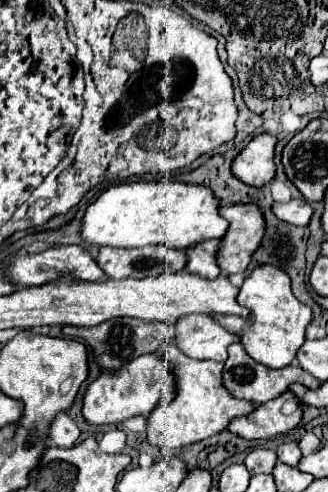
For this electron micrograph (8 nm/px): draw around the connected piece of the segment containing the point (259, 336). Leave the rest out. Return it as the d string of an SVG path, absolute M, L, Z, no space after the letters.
M257 266L243 282L239 292L239 302L245 302L249 308L249 316L223 316L223 314L209 314L219 326L229 330L231 334L239 336L239 342L245 346L247 354L253 360L269 366L269 368L283 368L289 366L305 342L305 328L311 322L311 308L301 304L291 292L291 280L283 270L275 266Z

